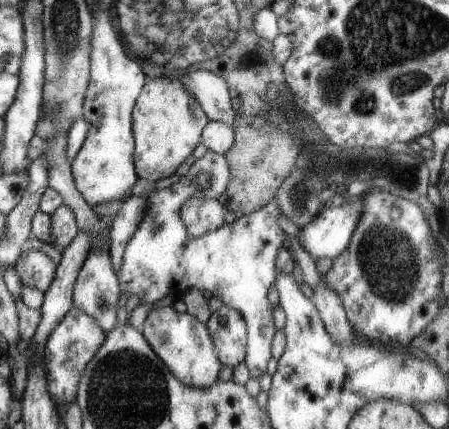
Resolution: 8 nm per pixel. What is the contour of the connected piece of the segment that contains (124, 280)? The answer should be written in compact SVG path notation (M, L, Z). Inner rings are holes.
M208 150L207 153L201 159L195 160L194 165L190 168L190 170L187 172L186 175L182 176L182 179L179 182L175 182L175 184L171 184L171 186L169 186L168 188L157 189L156 191L153 191L146 198L146 209L144 210L144 215L142 216L142 219L137 226L137 230L135 230L135 233L133 234L133 236L129 238L129 241L127 242L127 246L125 246L125 252L123 254L123 263L121 264L121 270L119 270L119 274L117 274L117 278L118 278L121 290L123 292L127 292L128 295L135 294L135 296L138 296L139 300L142 301L142 304L144 303L144 304L152 306L152 305L155 305L156 303L165 302L167 300L167 294L169 294L169 292L173 292L173 288L177 288L177 290L181 290L182 293L183 293L183 290L189 290L190 288L197 288L197 290L200 290L201 292L211 292L215 304L222 303L225 306L228 306L229 308L237 309L237 312L240 312L242 316L244 317L244 319L247 321L247 326L248 326L248 352L247 352L247 358L244 360L244 363L247 365L247 368L249 369L250 377L260 381L261 376L263 376L263 374L265 374L265 370L267 370L267 362L269 362L269 358L271 358L271 340L273 340L273 336L275 336L275 326L273 326L273 314L271 314L271 304L267 302L267 292L269 292L269 288L271 288L271 284L275 282L275 258L277 258L277 250L279 250L279 246L281 246L281 244L285 242L285 236L287 236L285 231L283 231L283 229L278 224L278 219L281 216L281 214L283 214L283 212L281 212L281 208L279 208L279 204L276 204L276 200L273 198L271 202L269 202L269 204L265 204L263 208L261 208L260 210L257 210L256 212L253 212L251 215L244 215L243 217L239 217L237 221L233 222L232 224L225 223L223 226L221 226L221 228L218 228L217 230L213 230L213 232L207 232L207 234L203 234L203 236L199 236L199 238L191 238L191 236L187 234L187 226L185 226L185 222L183 222L183 218L181 218L181 206L185 204L185 200L189 200L189 198L198 194L198 190L195 189L195 186L193 186L193 180L195 180L195 176L197 176L199 172L207 172L207 174L211 176L211 180L209 180L209 184L207 184L207 189L205 190L205 193L204 193L204 195L207 198L213 199L218 197L220 194L223 194L223 192L225 192L225 188L227 184L229 184L229 178L231 178L231 171L229 170L227 159L224 156L221 156L221 154L215 154L215 152L213 152L212 150ZM241 220L247 220L247 222L251 224L251 228L255 228L255 230L251 230L251 234L249 234L249 236L247 236L247 234L243 234L243 236L239 236L239 240L237 240L237 232L233 232L233 224L241 224Z

